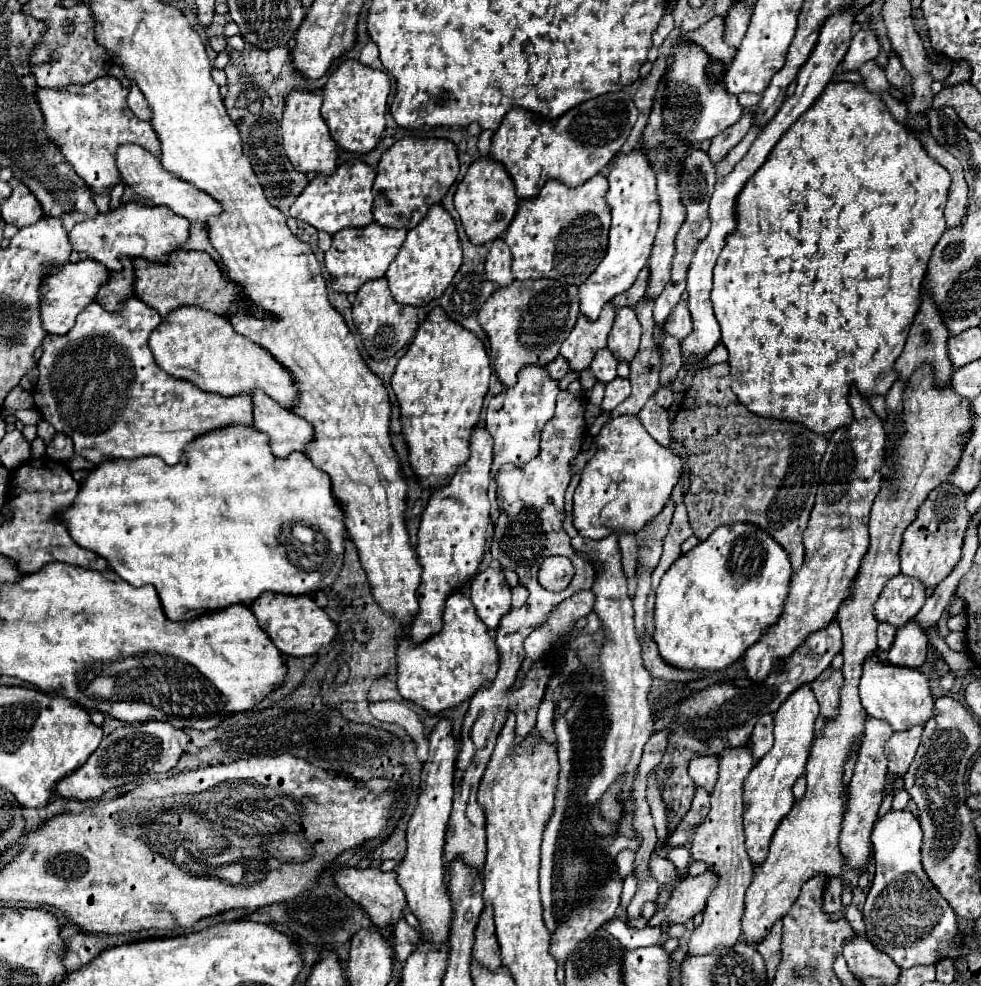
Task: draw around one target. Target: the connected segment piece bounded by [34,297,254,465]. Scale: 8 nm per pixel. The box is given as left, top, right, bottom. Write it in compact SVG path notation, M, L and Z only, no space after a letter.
M130 297L116 315L108 313L98 303L90 303L64 337L48 335L42 343L44 353L38 361L40 377L34 387L34 405L38 407L42 419L58 433L66 433L74 441L74 451L94 465L112 459L130 461L148 455L164 459L166 465L176 465L180 463L186 445L210 431L230 425L254 427L250 395L234 395L230 399L210 395L188 381L166 375L160 367L156 367L154 355L148 349L148 337L160 321L162 317L158 311L136 297Z

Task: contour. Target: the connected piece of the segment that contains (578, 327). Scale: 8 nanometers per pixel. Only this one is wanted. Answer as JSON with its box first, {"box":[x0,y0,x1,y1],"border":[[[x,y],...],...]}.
{"box":[560,303,616,371],"border":[[[608,303],[602,309],[600,319],[594,323],[590,323],[590,319],[586,319],[584,315],[578,317],[572,333],[566,337],[566,341],[560,347],[560,355],[570,361],[572,371],[582,371],[590,367],[594,353],[606,347],[606,337],[612,329],[614,315],[616,315],[616,307]]]}

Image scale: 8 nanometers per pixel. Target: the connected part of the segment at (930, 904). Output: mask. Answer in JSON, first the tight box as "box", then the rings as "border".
{"box":[862,811,958,969],"border":[[[888,811],[874,825],[872,849],[876,873],[862,909],[866,937],[876,949],[894,959],[900,969],[936,965],[940,945],[958,939],[958,919],[922,869],[922,829],[918,819],[910,811]]]}

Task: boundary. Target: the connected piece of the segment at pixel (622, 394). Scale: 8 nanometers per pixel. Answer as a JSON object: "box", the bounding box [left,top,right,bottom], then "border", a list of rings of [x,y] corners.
{"box":[600,377,632,411],"border":[[[622,377],[612,379],[610,383],[606,383],[606,395],[604,395],[604,401],[602,401],[600,409],[602,411],[616,409],[624,399],[628,399],[630,391],[632,391],[632,387],[630,387],[628,379],[622,379]]]}

